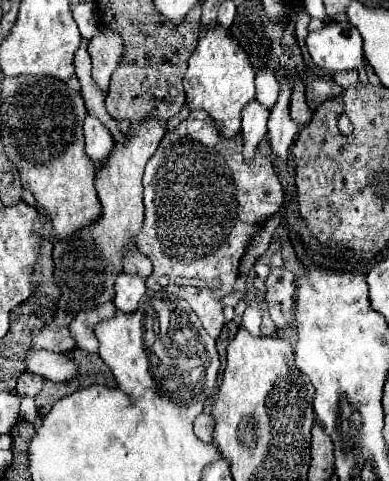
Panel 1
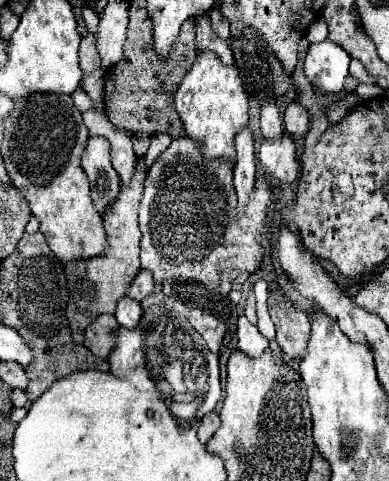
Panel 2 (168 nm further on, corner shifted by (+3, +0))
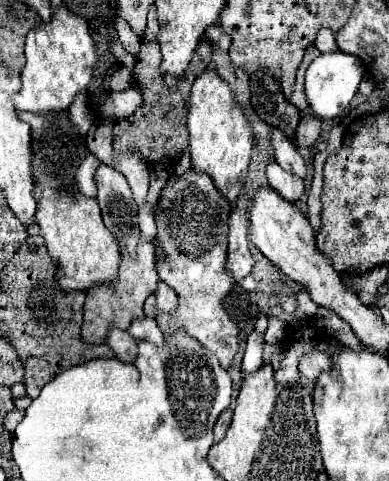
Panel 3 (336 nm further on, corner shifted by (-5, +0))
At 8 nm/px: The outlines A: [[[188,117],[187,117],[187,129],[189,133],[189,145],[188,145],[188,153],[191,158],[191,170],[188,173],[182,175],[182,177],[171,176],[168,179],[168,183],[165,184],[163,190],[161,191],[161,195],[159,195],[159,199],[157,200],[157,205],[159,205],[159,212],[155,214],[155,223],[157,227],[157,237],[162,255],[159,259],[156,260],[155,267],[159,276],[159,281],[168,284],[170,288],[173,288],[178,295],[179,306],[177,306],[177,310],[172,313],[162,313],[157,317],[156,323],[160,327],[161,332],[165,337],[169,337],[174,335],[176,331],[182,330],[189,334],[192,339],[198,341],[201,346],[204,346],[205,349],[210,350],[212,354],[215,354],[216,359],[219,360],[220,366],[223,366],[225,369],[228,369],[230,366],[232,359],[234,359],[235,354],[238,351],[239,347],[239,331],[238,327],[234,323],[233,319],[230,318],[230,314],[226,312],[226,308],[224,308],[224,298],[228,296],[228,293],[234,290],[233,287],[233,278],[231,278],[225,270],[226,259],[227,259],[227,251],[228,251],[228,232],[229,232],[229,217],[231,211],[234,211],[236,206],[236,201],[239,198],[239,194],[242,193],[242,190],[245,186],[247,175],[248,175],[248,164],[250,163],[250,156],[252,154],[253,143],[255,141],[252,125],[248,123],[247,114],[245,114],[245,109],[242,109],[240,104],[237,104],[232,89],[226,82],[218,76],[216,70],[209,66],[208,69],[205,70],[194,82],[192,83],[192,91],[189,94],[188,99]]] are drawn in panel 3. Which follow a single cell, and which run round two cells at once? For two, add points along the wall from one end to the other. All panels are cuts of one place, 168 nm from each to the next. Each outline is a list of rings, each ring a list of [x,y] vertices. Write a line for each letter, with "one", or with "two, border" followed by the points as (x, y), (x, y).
A: two, border (191, 169), (204, 172), (211, 179), (211, 182), (231, 210)

